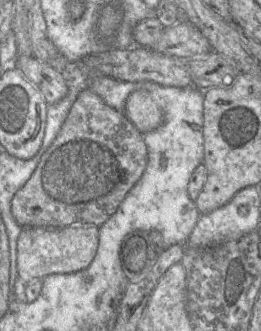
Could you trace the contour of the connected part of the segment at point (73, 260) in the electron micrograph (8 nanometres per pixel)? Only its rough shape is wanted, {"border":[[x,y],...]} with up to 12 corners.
{"border":[[23,228],[17,274],[27,285],[93,261],[99,228]]}

